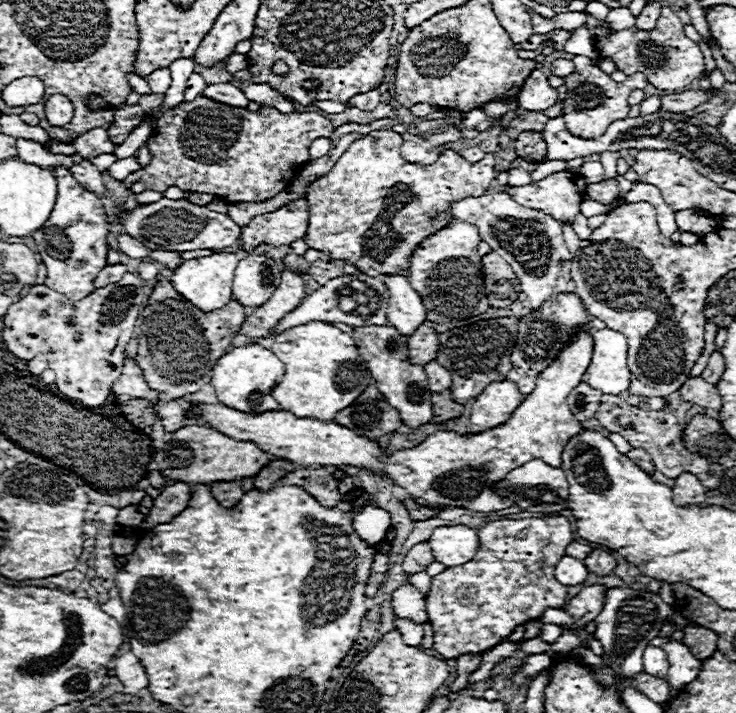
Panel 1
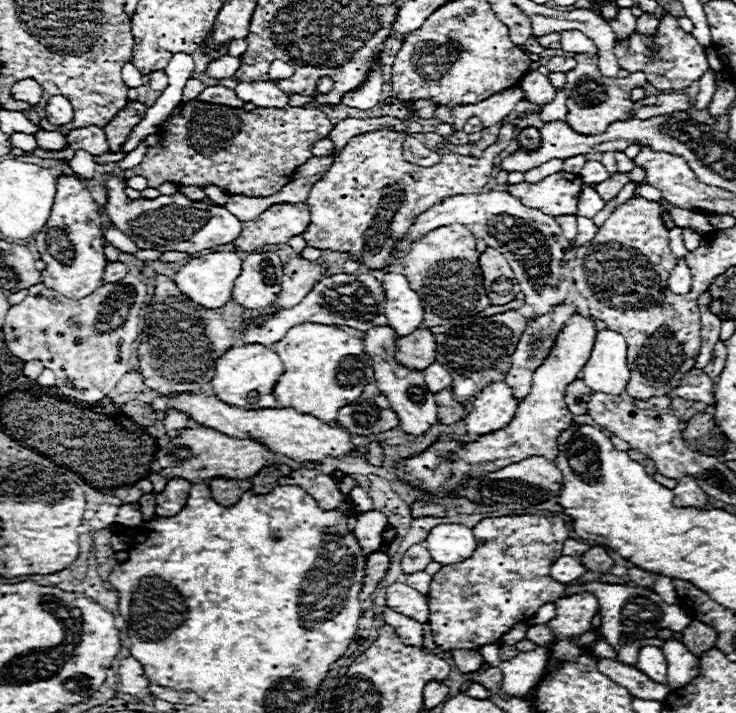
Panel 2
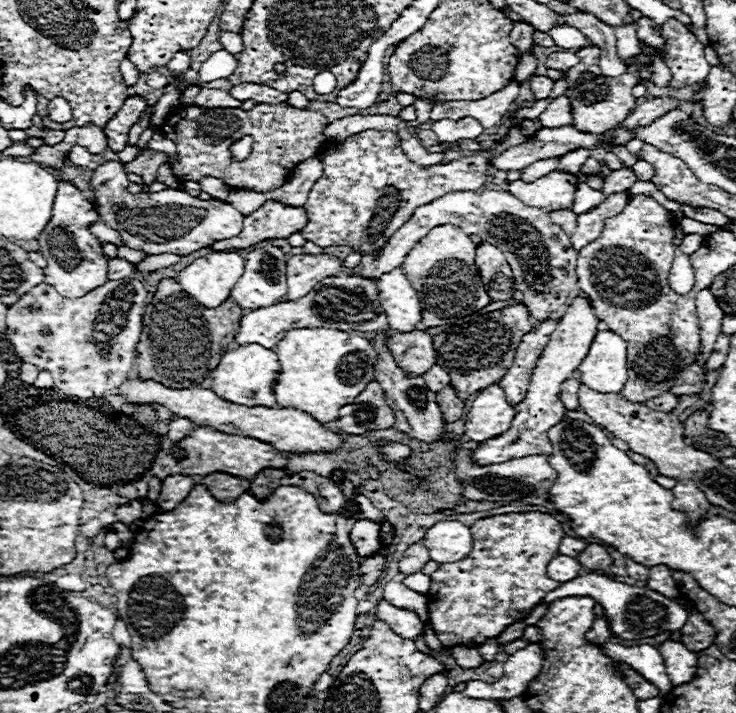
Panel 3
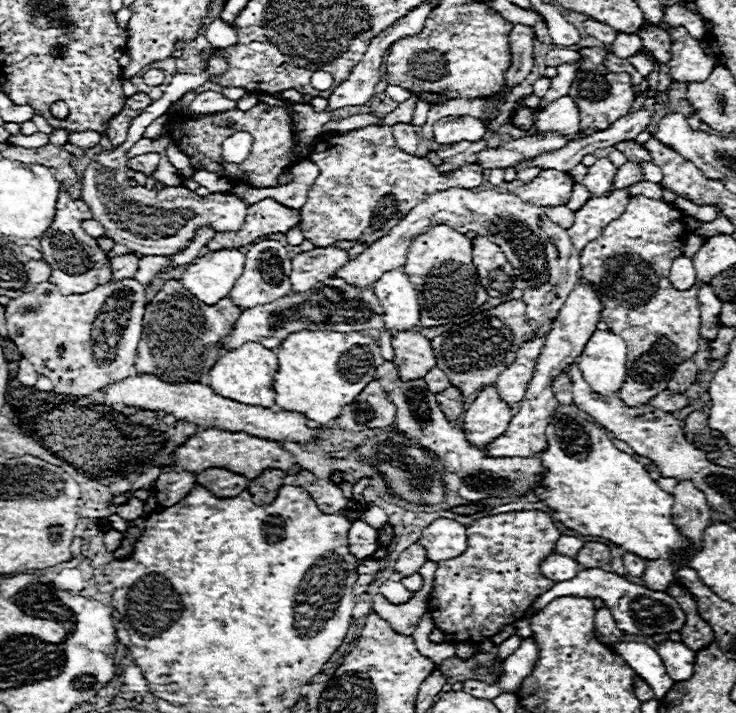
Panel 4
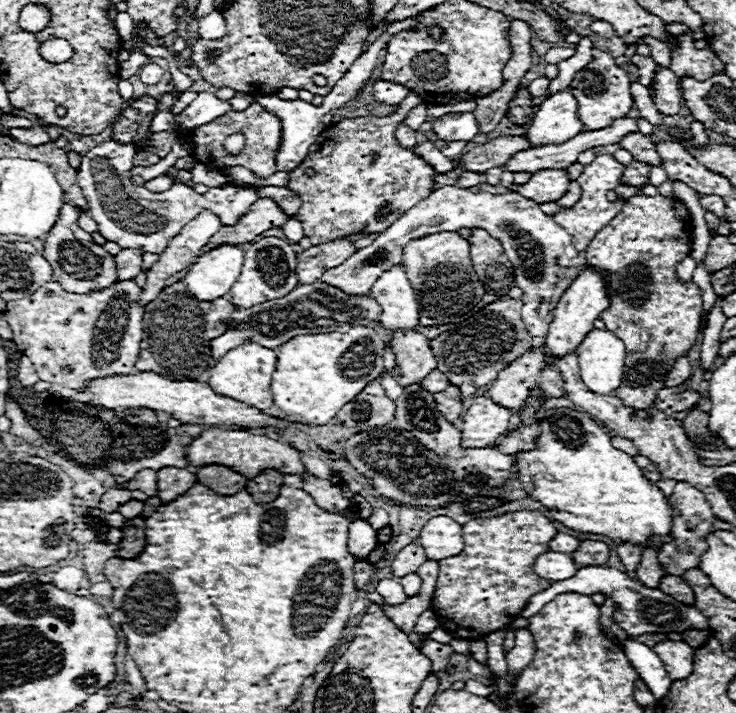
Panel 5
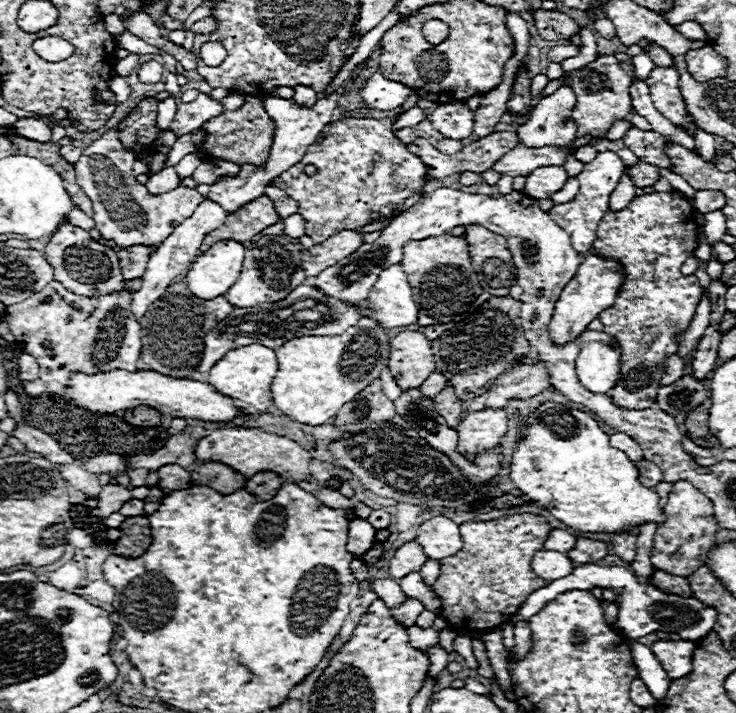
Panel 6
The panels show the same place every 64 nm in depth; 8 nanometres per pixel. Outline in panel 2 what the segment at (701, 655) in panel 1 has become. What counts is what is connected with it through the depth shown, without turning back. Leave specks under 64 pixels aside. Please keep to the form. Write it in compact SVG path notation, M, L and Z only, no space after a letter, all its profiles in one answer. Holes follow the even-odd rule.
M692 620L690 626L686 626L682 630L680 642L690 652L694 652L696 656L700 656L700 652L706 652L706 650L714 648L714 644L716 644L716 630L714 628L708 628L700 620Z

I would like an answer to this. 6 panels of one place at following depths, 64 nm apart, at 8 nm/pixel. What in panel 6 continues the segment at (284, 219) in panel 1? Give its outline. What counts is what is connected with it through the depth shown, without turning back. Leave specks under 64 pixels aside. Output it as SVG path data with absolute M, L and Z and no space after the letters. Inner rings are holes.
M260 196L260 198L240 206L236 212L230 212L226 216L226 222L220 228L208 232L204 236L200 252L208 250L208 246L216 244L218 240L228 240L228 238L232 238L236 242L252 240L254 234L276 224L278 220L280 220L280 216L276 214L274 202L268 196Z

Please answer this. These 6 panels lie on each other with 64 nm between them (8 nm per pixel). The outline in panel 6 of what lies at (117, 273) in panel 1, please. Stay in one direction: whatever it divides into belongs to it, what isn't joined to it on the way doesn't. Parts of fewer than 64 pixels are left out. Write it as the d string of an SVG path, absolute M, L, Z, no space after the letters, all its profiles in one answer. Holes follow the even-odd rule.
M130 246L130 248L122 248L118 252L118 258L120 258L120 270L124 274L126 280L134 280L134 278L142 278L144 270L146 270L146 264L148 264L148 258L150 254L154 252L152 246Z

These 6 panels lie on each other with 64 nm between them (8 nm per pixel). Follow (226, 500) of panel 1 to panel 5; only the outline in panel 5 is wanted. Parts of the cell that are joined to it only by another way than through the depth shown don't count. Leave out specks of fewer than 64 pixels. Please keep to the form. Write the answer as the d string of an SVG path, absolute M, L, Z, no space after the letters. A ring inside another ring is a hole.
M210 464L210 466L202 466L196 472L196 482L204 484L208 488L212 488L216 494L222 496L232 496L240 490L246 488L246 478L238 472L234 472L228 466L220 466L220 464Z

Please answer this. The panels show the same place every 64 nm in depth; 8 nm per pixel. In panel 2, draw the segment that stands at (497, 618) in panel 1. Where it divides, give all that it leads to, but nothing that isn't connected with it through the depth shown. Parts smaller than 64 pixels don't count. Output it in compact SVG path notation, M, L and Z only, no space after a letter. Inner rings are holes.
M524 514L524 516L498 516L498 518L484 518L480 520L472 532L476 534L476 552L472 558L464 562L442 566L440 572L432 576L430 592L428 592L428 610L430 610L430 626L432 636L438 648L454 650L454 648L468 648L476 650L484 644L494 644L502 634L506 634L514 624L526 622L534 612L546 604L554 602L562 596L564 584L556 582L550 576L548 566L562 554L564 540L568 538L566 524L558 516L540 516L538 514Z

